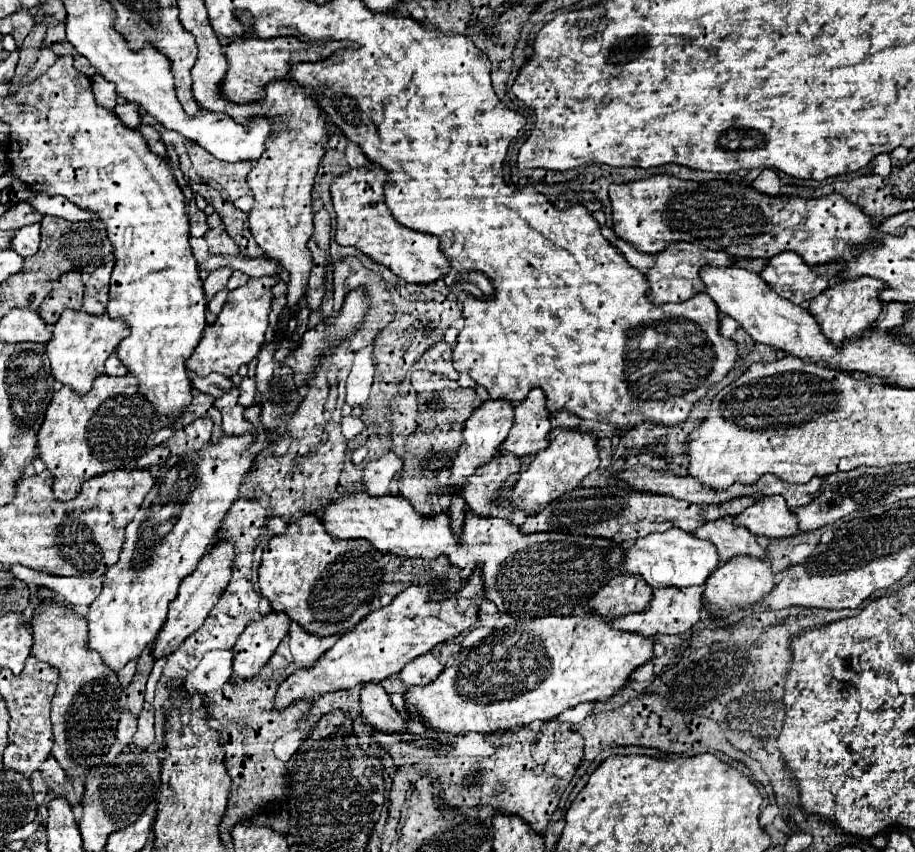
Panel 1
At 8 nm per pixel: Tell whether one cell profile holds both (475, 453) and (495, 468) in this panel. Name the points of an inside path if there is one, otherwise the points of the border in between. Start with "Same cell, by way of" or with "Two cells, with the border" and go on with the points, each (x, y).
Two cells, with the border (457, 491), (460, 485), (463, 485), (463, 482), (480, 468), (480, 465), (485, 465), (495, 456), (496, 451), (499, 451)

